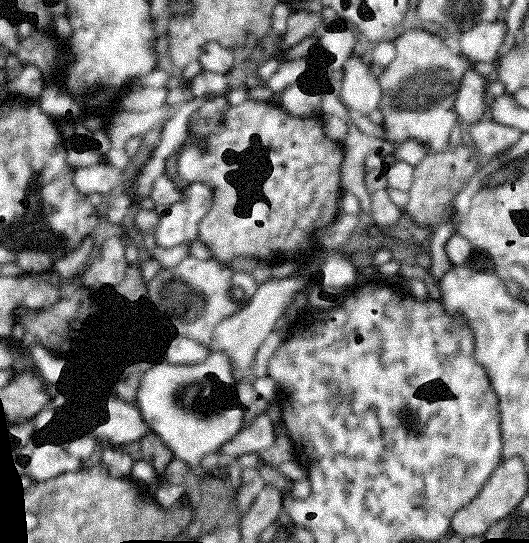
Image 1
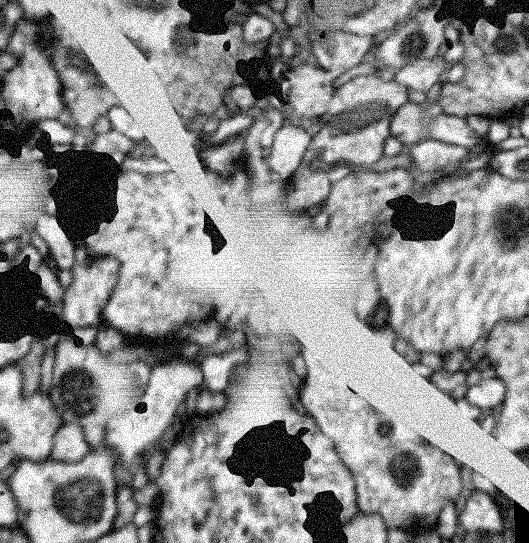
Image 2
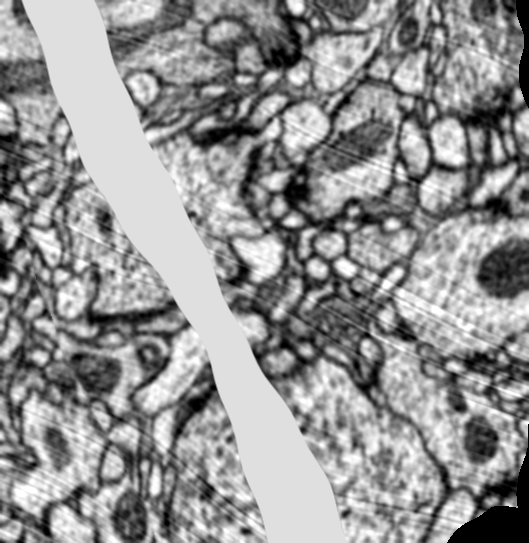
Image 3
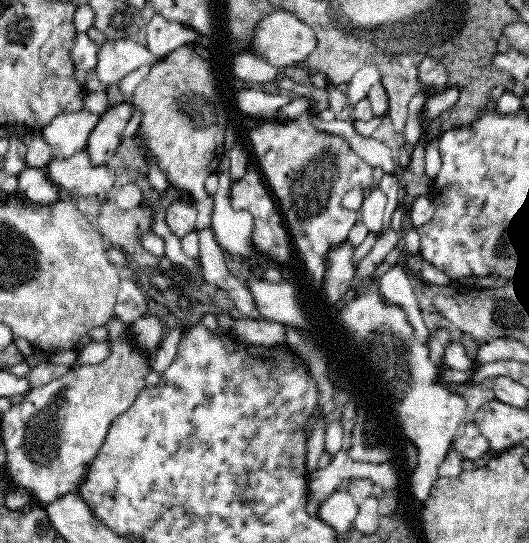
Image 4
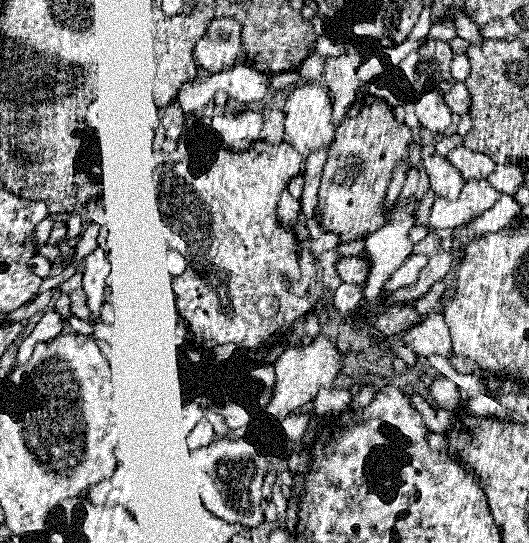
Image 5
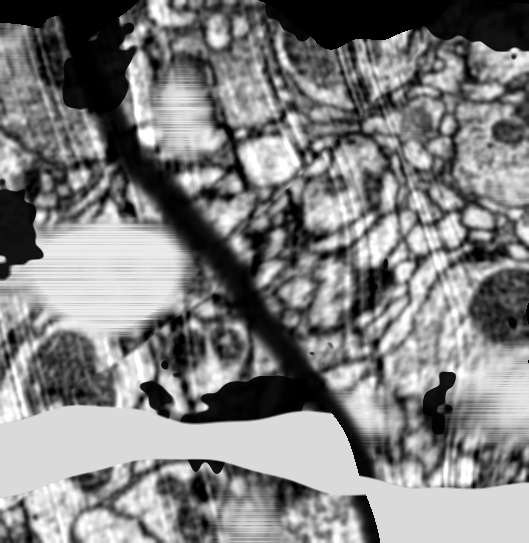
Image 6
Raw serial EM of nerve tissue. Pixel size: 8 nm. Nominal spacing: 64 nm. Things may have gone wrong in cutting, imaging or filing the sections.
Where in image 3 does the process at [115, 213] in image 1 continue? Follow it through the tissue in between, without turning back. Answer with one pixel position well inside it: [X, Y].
[37, 307]

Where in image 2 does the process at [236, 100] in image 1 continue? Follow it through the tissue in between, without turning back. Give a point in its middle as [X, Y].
[149, 166]

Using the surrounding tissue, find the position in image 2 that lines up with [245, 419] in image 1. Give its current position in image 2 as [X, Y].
[108, 526]

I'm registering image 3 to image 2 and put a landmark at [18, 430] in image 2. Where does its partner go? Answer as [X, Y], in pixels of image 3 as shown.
[64, 458]

